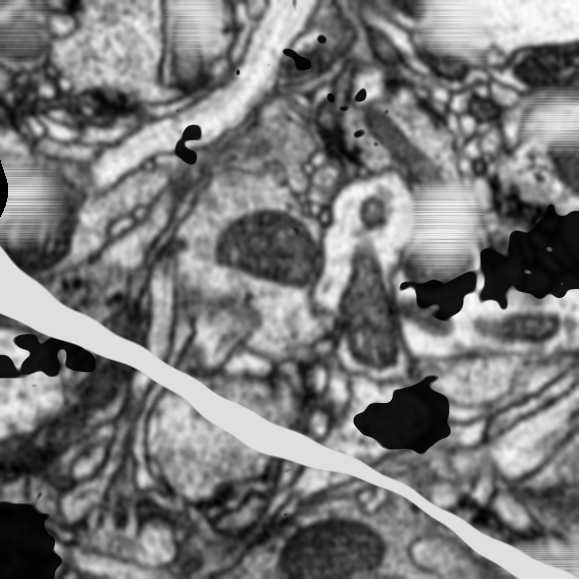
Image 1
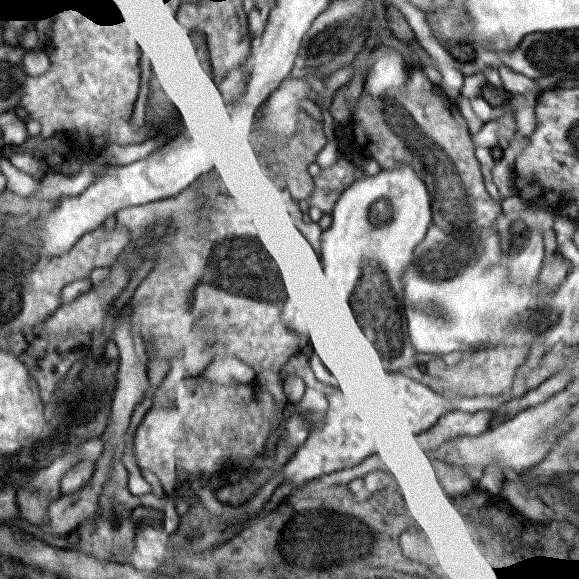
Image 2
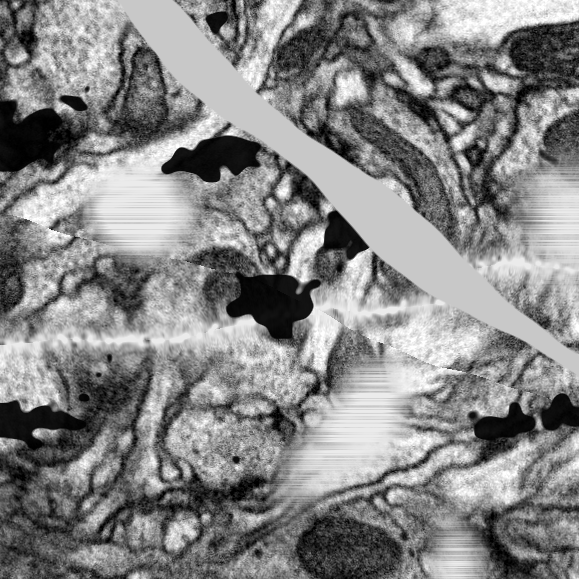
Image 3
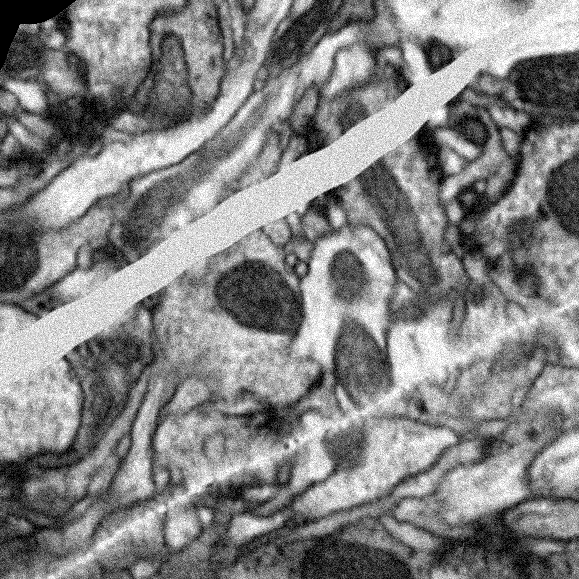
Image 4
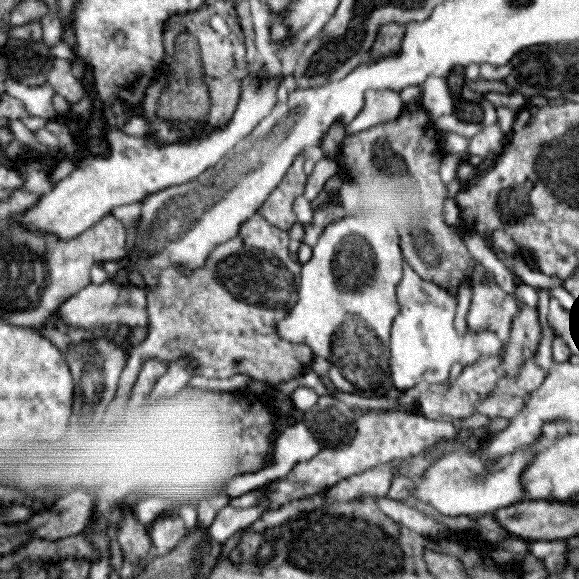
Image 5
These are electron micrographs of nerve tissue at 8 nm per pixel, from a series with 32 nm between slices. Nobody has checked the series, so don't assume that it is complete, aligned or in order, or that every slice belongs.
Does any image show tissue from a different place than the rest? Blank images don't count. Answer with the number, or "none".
none

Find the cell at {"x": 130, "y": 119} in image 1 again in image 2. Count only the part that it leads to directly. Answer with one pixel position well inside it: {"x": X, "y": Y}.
{"x": 53, "y": 186}

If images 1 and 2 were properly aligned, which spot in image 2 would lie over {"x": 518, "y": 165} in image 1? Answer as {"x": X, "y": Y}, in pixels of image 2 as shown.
{"x": 537, "y": 150}

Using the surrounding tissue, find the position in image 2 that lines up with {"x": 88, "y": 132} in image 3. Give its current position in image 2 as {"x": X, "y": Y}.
{"x": 110, "y": 142}

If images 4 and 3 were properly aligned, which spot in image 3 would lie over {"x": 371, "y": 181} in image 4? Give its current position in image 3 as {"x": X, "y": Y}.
{"x": 383, "y": 142}

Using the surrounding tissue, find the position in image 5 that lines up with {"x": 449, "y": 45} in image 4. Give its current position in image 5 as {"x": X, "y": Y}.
{"x": 463, "y": 62}

